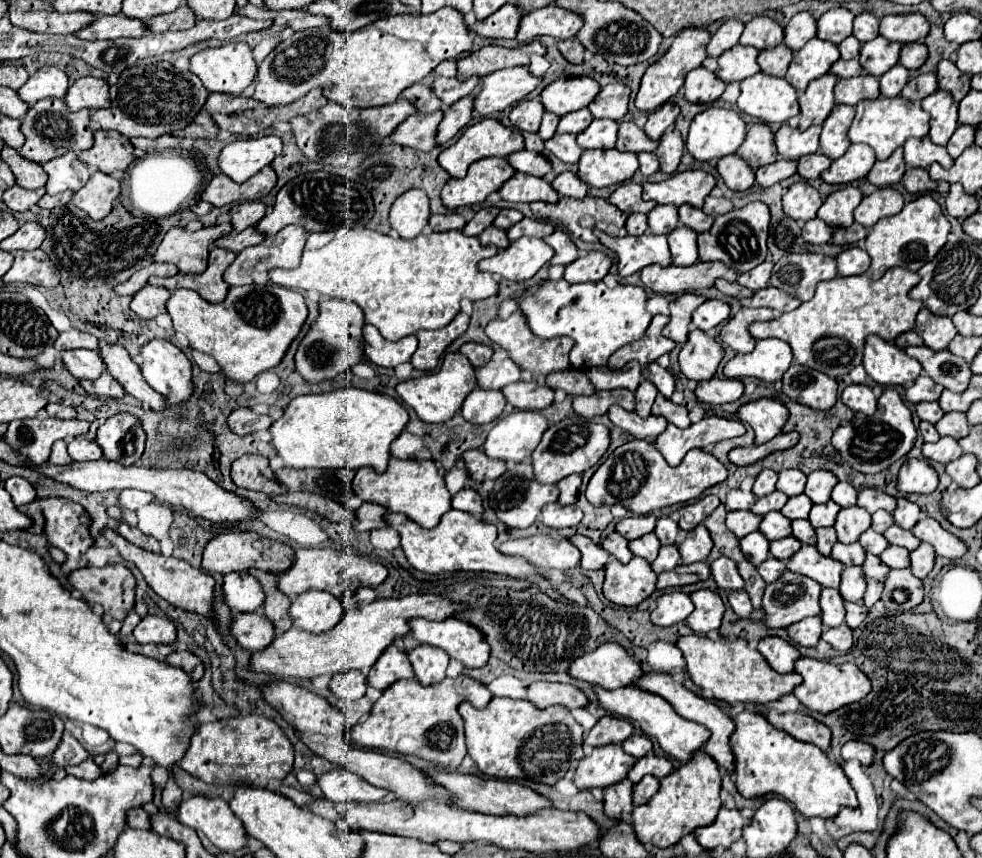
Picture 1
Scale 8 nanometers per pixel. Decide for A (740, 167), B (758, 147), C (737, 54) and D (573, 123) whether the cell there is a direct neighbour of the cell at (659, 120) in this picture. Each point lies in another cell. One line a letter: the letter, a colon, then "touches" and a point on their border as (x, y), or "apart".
A: apart
B: apart
C: apart
D: apart

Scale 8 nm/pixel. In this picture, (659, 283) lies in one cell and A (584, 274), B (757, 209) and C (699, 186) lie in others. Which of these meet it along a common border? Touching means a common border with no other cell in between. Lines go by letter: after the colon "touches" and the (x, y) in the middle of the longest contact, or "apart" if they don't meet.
A: apart
B: touches (720, 261)
C: apart

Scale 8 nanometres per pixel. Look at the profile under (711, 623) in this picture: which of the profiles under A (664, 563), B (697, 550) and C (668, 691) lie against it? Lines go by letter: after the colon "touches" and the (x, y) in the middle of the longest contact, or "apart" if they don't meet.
A: apart
B: apart
C: apart

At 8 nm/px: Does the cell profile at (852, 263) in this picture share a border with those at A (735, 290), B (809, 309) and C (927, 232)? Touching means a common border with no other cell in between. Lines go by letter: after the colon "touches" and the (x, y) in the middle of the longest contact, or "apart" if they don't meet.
A: apart
B: touches (852, 275)
C: touches (870, 259)

